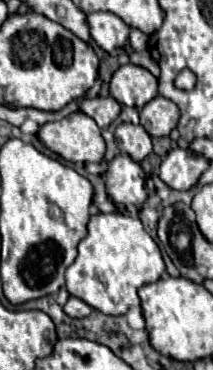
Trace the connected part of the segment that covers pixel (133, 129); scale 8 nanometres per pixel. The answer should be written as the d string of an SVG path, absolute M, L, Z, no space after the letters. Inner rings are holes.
M120 123L114 131L116 145L122 153L130 155L134 161L142 161L152 153L152 141L150 135L144 131L142 125L134 123Z

